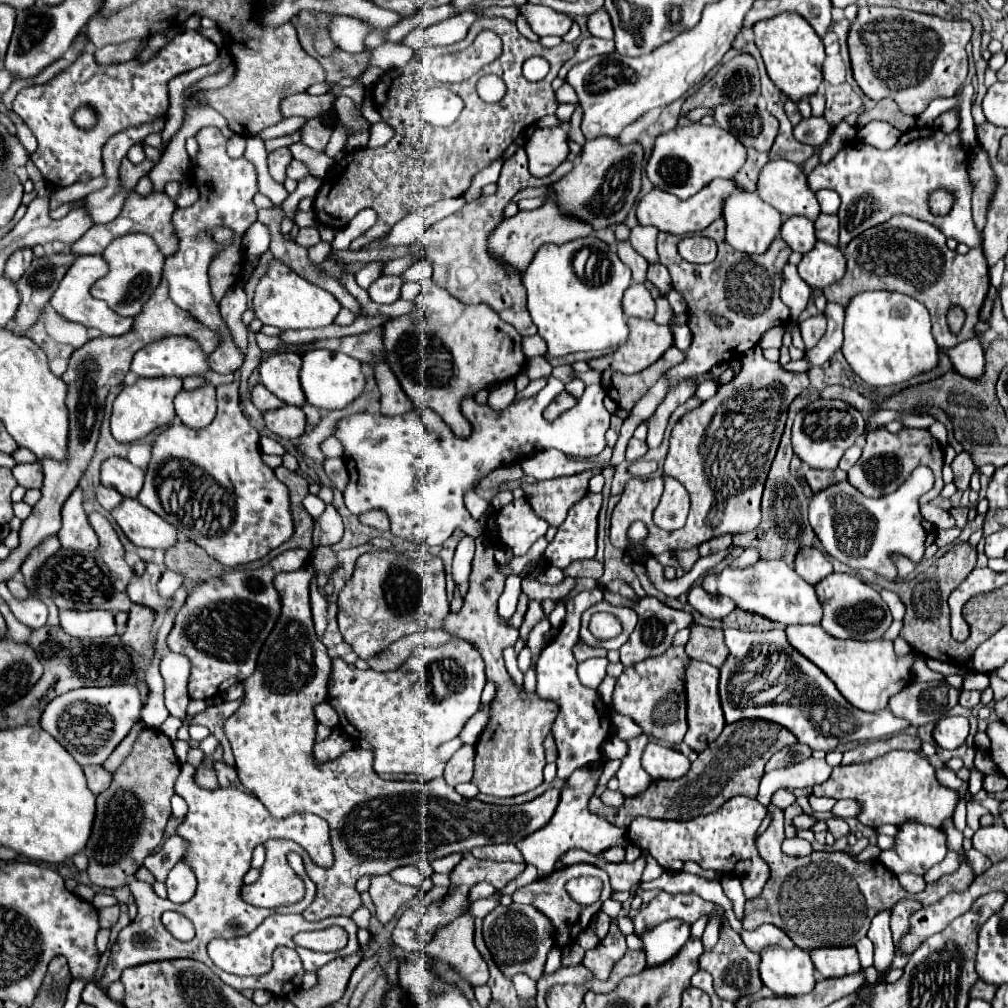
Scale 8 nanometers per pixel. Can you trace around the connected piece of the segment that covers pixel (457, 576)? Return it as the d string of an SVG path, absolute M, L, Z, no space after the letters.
M465 535L457 549L455 549L455 559L453 559L453 579L461 589L461 595L467 595L469 589L469 573L471 573L471 561L475 555L475 539Z

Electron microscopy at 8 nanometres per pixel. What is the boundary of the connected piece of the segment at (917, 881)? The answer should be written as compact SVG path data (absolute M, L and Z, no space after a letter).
M901 873L901 875L897 875L897 879L909 893L919 893L925 885L925 879L921 875L915 875L915 873Z

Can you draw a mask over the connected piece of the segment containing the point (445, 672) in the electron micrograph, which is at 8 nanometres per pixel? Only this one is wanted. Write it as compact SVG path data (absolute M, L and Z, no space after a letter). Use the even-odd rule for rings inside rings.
M451 639L439 647L417 647L411 657L391 673L349 669L343 661L335 659L329 703L341 717L347 733L355 733L357 739L371 743L375 755L373 769L377 775L427 775L437 763L437 747L457 737L469 717L479 709L485 683L485 663L479 651L463 639ZM433 679L447 679L447 693L443 697L435 691Z

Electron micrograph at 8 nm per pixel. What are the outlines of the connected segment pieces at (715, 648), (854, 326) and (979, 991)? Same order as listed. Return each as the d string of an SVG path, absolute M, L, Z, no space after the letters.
M689 625L689 641L685 645L685 651L691 659L697 661L707 661L715 667L723 665L723 659L727 657L727 647L723 643L723 631L721 629L711 629L703 625Z
M863 291L845 307L843 357L873 387L903 383L937 365L939 347L931 335L929 311L917 299L895 291Z
M977 979L975 985L969 991L969 997L977 997L977 999L983 999L983 1001L991 1001L993 995L995 995L995 991L997 991L995 985L989 985L989 983Z

